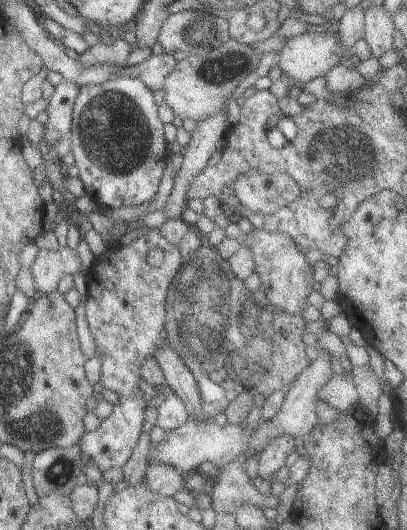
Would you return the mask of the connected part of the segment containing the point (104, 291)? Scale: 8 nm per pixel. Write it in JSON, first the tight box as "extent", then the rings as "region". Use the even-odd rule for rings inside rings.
{"extent":[77,227,182,472],"region":[[[156,227],[125,246],[117,243],[107,246],[103,254],[93,259],[85,273],[88,299],[85,302],[86,326],[93,337],[95,350],[101,356],[98,382],[103,389],[115,392],[119,398],[109,416],[101,420],[94,430],[85,431],[77,440],[81,465],[89,460],[101,472],[120,468],[129,459],[137,443],[146,408],[144,394],[139,389],[139,368],[147,356],[154,355],[155,350],[166,342],[164,303],[182,260],[177,246],[166,242]],[[154,249],[163,253],[163,260],[158,267],[149,266],[146,261],[148,252]]]}

